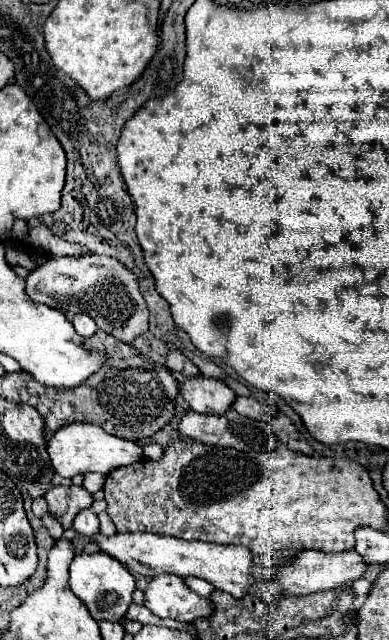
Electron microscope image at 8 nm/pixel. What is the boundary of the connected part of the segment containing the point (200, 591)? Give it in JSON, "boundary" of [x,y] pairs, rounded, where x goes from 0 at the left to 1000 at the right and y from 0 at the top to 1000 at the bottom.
{"boundary":[[[483,900],[483,903],[478,903],[478,909],[483,909],[483,913],[488,913],[488,919],[494,919],[509,931],[519,931],[519,934],[535,934],[535,931],[550,925],[550,916],[545,916],[540,909],[519,906],[519,903]]]}

